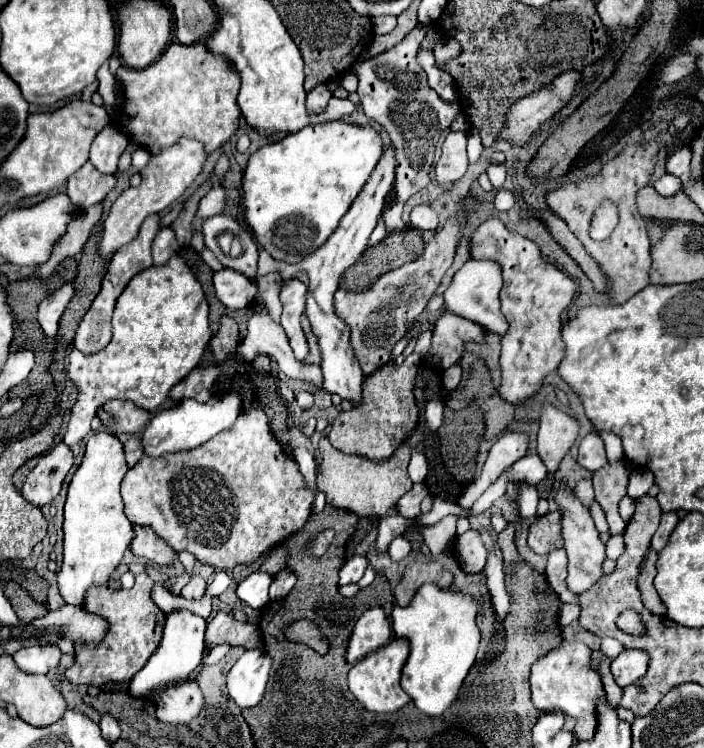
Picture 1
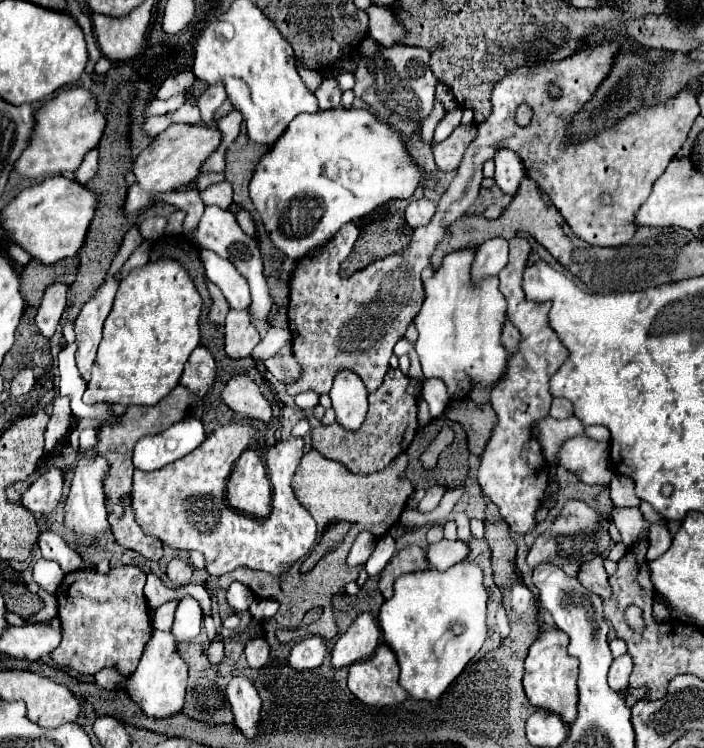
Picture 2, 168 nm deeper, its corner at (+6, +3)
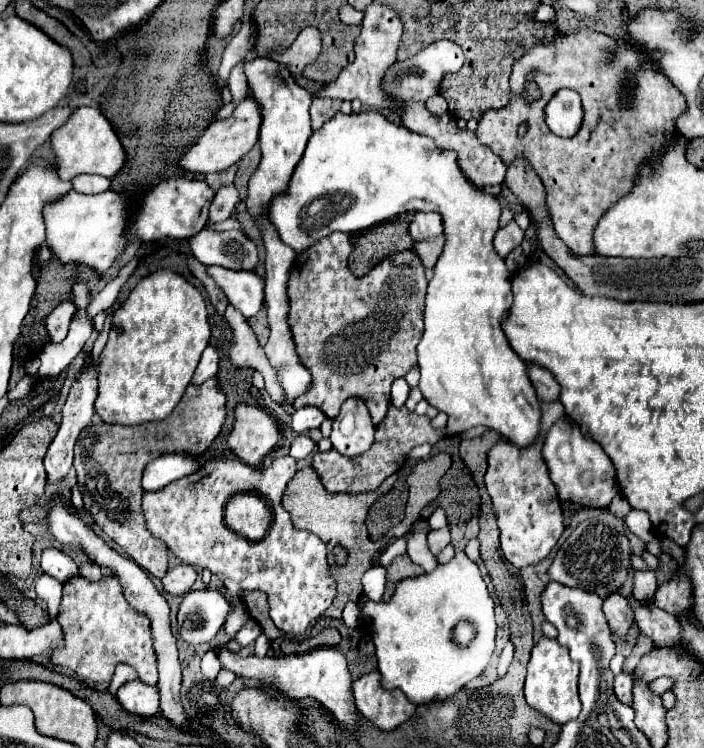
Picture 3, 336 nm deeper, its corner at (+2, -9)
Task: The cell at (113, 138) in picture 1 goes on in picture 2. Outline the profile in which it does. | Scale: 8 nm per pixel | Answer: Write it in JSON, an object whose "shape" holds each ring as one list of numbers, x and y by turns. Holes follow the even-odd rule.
{"shape":[[91,150,83,158,81,166,75,170,75,180,81,184,87,184,87,180,91,180,95,176,95,172,97,172,97,150]]}

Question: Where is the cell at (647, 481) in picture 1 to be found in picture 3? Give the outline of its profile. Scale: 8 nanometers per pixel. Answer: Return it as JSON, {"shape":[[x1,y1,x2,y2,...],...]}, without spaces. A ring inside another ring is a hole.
{"shape":[[631,510,627,516,625,516,625,524,627,528,639,536,643,542,651,542,655,536,653,536,653,524,649,520,649,514,645,514,643,510]]}

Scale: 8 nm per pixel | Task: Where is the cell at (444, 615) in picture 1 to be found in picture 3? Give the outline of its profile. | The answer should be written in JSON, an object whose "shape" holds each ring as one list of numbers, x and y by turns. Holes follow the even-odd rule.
{"shape":[[459,550,447,564,439,564,433,574,443,576,423,574,403,580,389,602,375,604,367,600,363,606,363,616,371,620,383,688,403,690,413,704,445,702,485,670,495,650,493,598,477,564]]}

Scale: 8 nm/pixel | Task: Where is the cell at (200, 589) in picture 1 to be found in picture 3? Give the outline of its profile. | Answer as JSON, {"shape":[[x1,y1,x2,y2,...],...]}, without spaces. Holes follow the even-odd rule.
{"shape":[[179,564,179,566,171,568,161,582,163,582,163,588,169,594,173,594,173,596,185,596,187,592,191,592,191,588,195,584,195,578,197,578,197,572,195,572,193,566]]}

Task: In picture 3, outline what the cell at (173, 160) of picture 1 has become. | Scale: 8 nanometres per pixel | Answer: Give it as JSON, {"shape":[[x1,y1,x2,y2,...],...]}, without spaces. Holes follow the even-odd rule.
{"shape":[[247,98,245,102,239,104,239,108,235,108,231,118,213,122,203,132,203,136,187,148,187,152,177,162,179,168,183,168,187,172,199,172,199,174,211,174,211,172,227,170,229,166,239,162,255,146,255,142,259,138,259,124,261,124,261,112,257,108,257,102]]}

